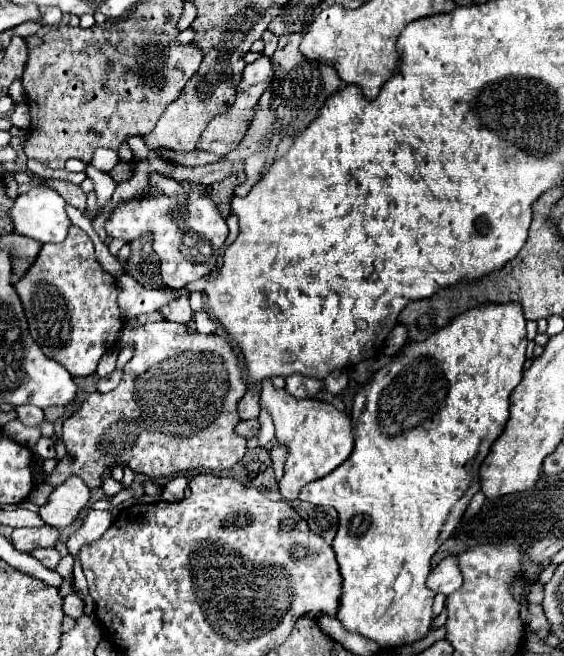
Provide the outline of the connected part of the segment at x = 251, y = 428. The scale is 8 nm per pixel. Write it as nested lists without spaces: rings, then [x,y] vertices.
[[[258,418],[238,422],[238,426],[236,426],[236,434],[238,434],[238,436],[242,436],[242,438],[252,438],[252,436],[256,436],[256,434],[258,434],[258,430],[260,430]]]

